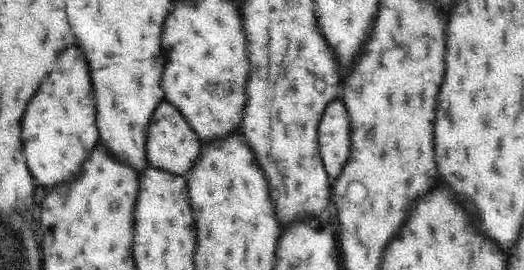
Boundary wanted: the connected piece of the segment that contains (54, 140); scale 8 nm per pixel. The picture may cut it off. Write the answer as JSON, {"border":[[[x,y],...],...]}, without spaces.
{"border":[[[78,46],[60,52],[52,72],[30,100],[22,120],[22,142],[28,168],[42,186],[56,186],[80,176],[82,162],[98,144],[98,128],[92,80]]]}

